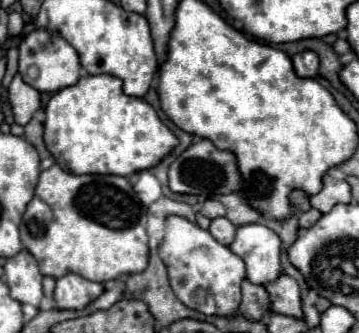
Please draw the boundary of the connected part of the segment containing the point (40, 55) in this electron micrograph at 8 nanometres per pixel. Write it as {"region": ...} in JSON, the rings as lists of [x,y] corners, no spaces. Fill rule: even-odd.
{"region":[[[34,30],[20,40],[20,60],[18,70],[26,84],[36,88],[38,92],[58,92],[62,88],[74,86],[80,78],[80,60],[76,50],[56,32],[48,30]]]}

